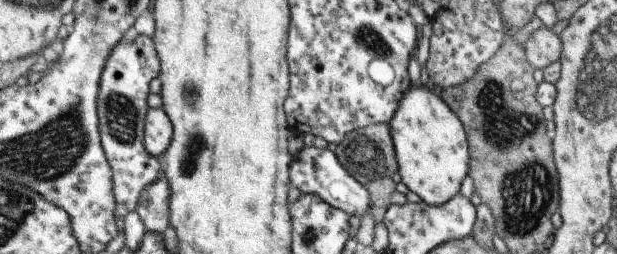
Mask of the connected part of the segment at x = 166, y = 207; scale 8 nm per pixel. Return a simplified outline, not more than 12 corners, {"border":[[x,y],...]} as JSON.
{"border":[[160,178],[148,186],[137,208],[147,232],[166,232],[170,186]]}

